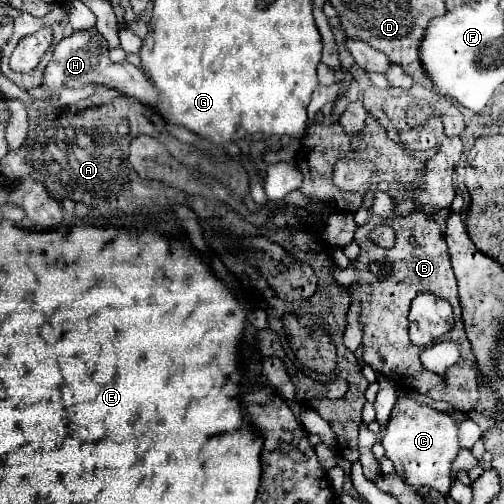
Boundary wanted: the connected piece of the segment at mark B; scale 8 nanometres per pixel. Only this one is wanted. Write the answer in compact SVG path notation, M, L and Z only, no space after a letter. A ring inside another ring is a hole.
M414 212L410 216L392 216L392 218L384 218L384 222L376 222L376 226L390 226L394 228L396 232L396 242L392 248L382 248L378 246L376 242L368 240L368 228L366 224L360 226L356 230L356 236L354 240L360 244L362 252L360 256L354 260L354 266L360 270L360 278L356 284L350 286L350 292L352 292L352 298L360 298L360 304L362 304L362 316L360 316L360 322L362 322L362 330L364 330L364 338L362 338L362 344L364 344L364 362L368 366L374 368L374 372L390 378L396 382L396 386L400 388L406 388L406 390L416 390L432 400L446 400L450 402L456 410L460 412L470 412L476 402L478 402L478 370L476 370L476 364L474 364L474 354L472 354L472 348L470 348L470 342L466 338L466 332L464 332L464 326L462 326L462 308L460 308L460 300L458 300L458 286L456 286L456 278L454 278L454 272L452 272L452 266L450 266L450 254L448 254L448 246L444 242L444 234L440 230L440 226L430 220L428 216L424 216L422 212ZM372 262L378 262L384 270L388 270L390 274L386 274L384 278L380 278L380 274L372 274L370 272L370 264ZM418 292L434 292L436 296L442 296L446 298L450 304L452 304L452 310L454 310L454 328L450 334L444 336L444 340L456 340L460 342L460 362L454 364L450 370L446 370L444 374L436 374L436 372L428 372L422 362L420 362L420 346L414 346L410 336L408 336L408 310L410 310L411 302L414 296L418 295Z

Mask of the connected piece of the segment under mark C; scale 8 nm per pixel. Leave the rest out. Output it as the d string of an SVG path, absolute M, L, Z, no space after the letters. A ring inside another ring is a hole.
M400 398L390 414L390 422L386 426L382 446L386 456L392 460L396 474L404 478L410 486L430 486L442 494L448 494L452 482L452 462L460 452L458 442L458 422L446 414L438 412L426 404L414 402L400 408Z

